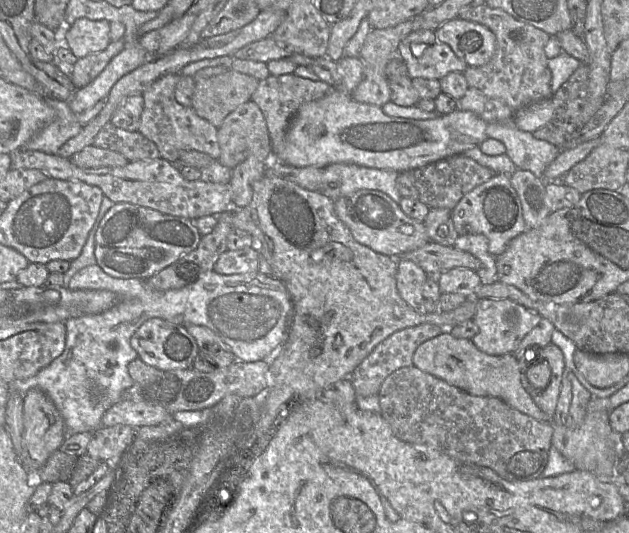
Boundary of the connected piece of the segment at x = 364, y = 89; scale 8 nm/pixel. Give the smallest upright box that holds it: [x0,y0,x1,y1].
[351,19,413,107]

